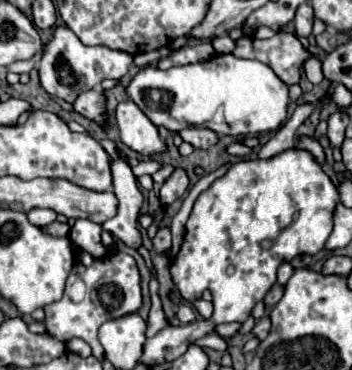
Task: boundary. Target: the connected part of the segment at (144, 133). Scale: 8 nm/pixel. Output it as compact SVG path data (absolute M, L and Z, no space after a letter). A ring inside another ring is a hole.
M120 103L116 107L116 123L120 129L120 141L132 151L150 157L166 151L166 143L160 139L156 125L138 109L136 103Z

